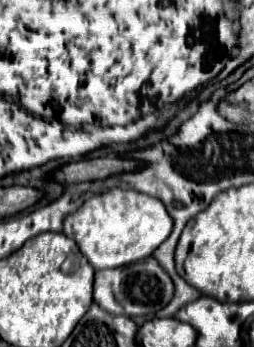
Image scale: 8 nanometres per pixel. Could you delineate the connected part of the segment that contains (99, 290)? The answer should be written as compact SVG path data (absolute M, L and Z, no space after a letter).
M146 257L144 261L120 267L120 269L102 269L94 273L94 293L92 299L104 311L112 315L154 315L162 309L174 295L174 285L168 273L156 263L154 257Z

